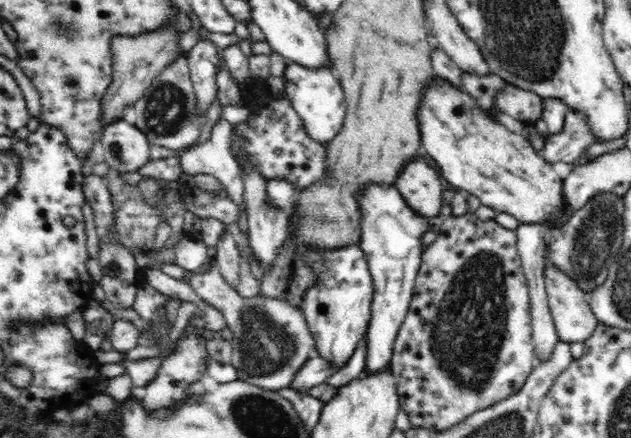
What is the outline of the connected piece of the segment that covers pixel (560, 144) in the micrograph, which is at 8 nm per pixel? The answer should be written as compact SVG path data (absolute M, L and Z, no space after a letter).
M569 108L562 130L546 137L541 154L549 164L562 161L574 165L581 162L581 155L594 142L597 140L588 127L586 115Z

